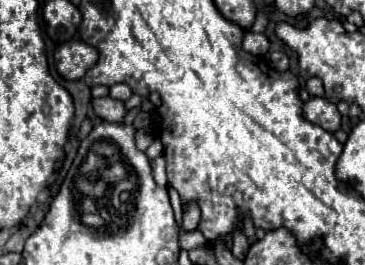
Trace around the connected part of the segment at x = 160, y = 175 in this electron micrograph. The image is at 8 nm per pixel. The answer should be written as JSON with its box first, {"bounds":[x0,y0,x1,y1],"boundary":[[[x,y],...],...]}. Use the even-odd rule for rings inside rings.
{"bounds":[153,156,167,186],"boundary":[[[159,156],[153,160],[153,178],[159,186],[167,186],[167,176],[165,176],[165,158]]]}

